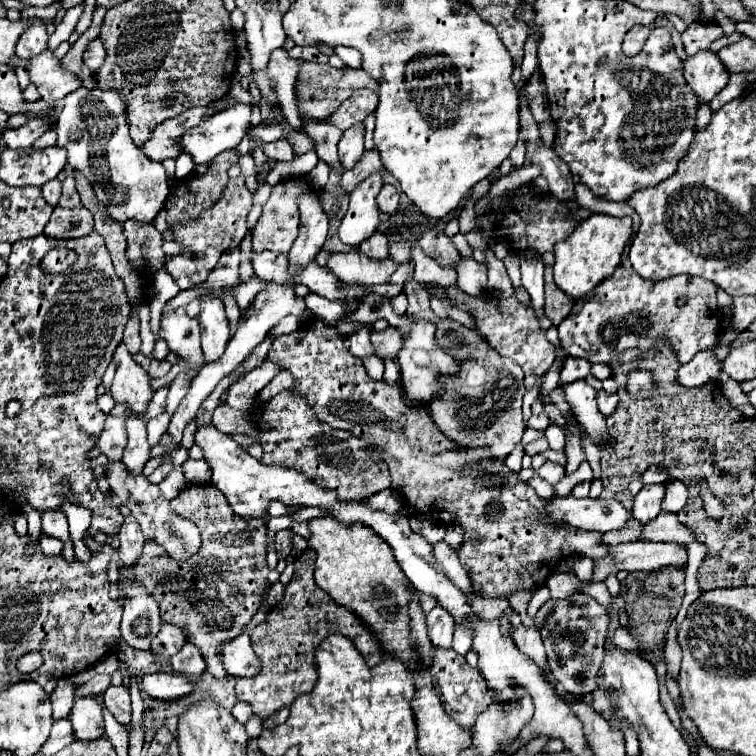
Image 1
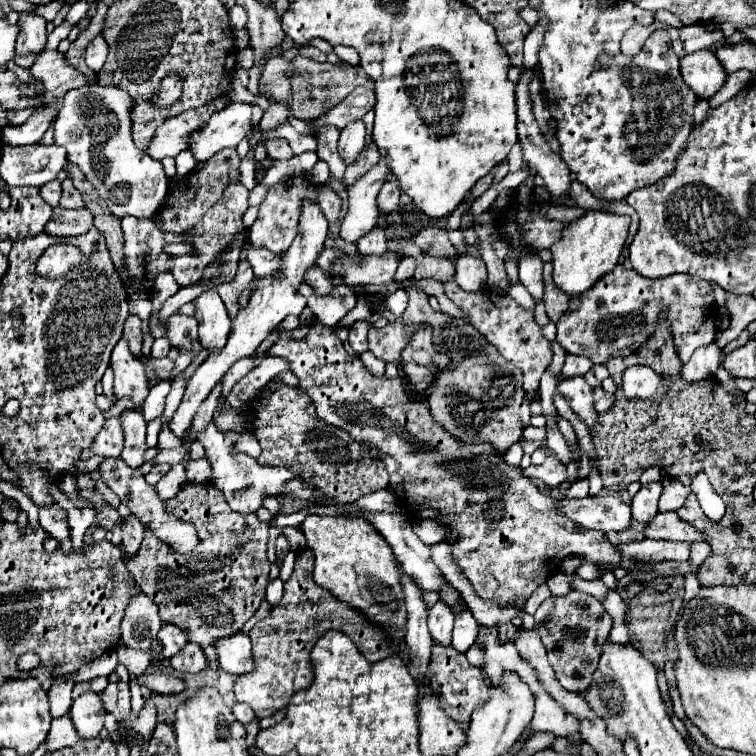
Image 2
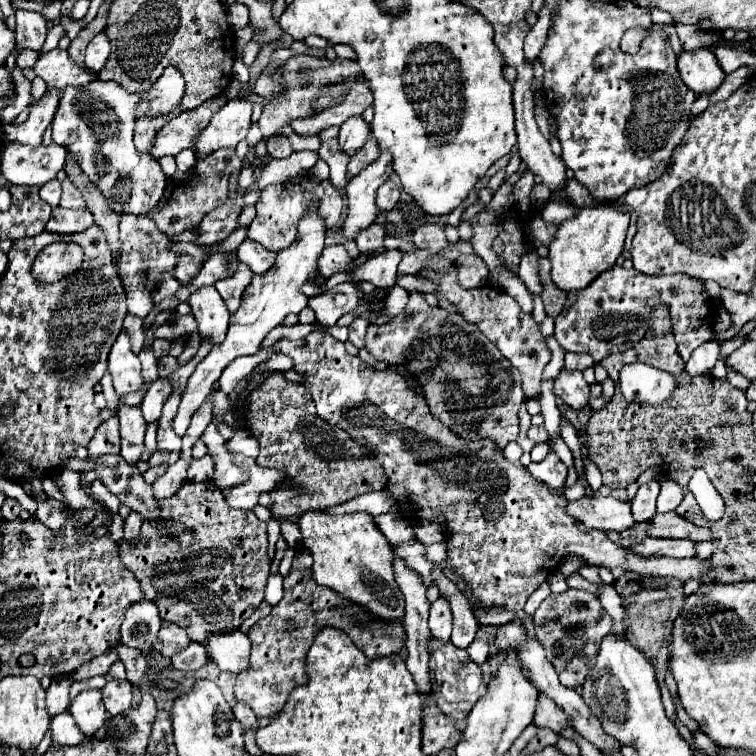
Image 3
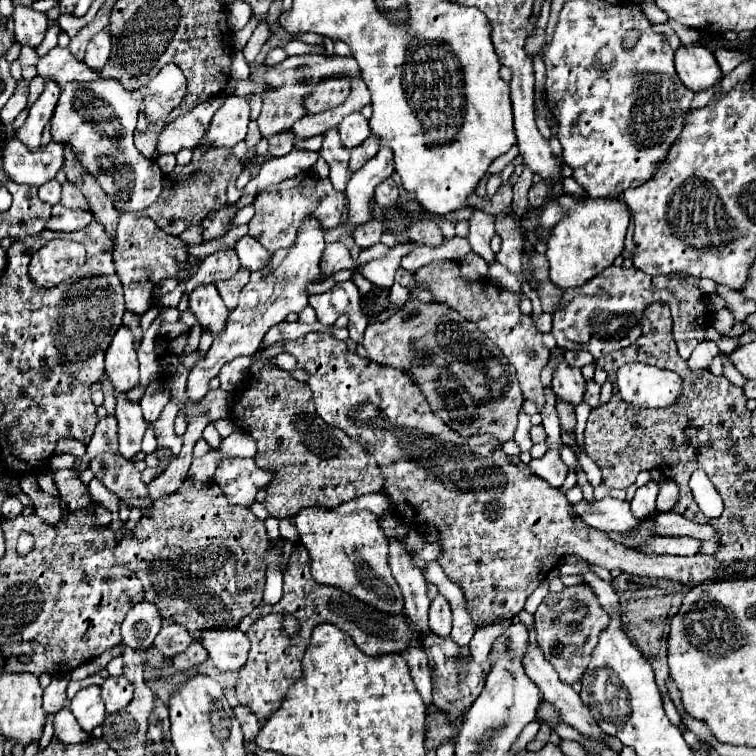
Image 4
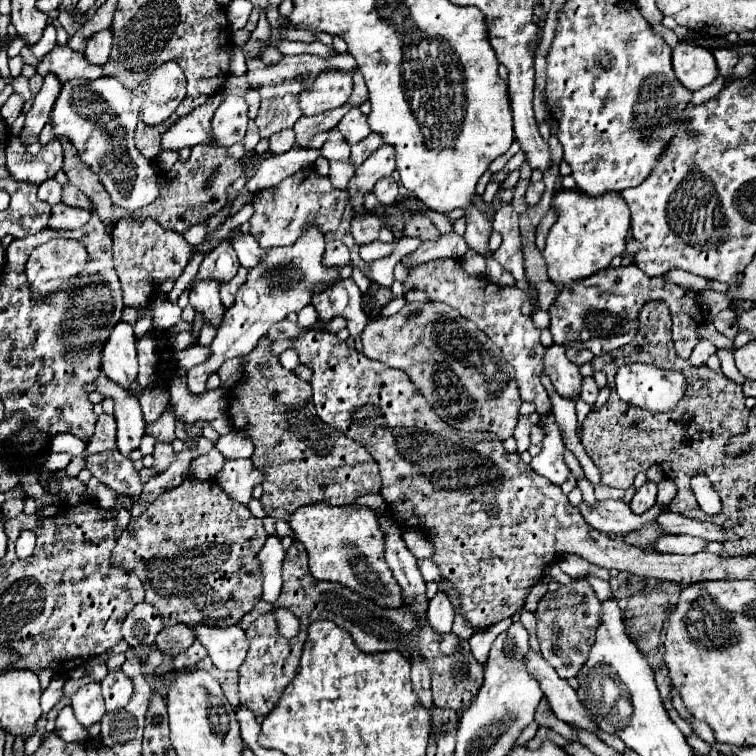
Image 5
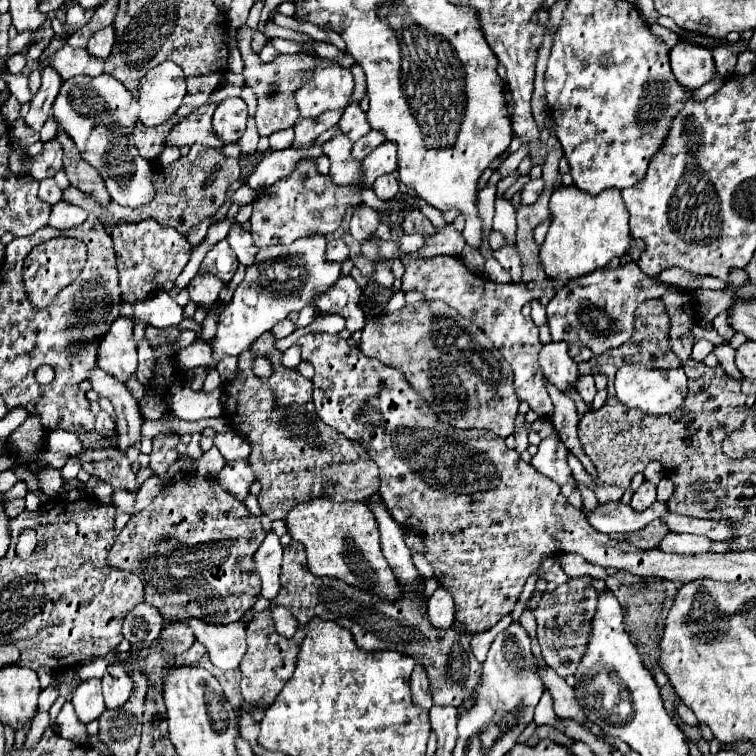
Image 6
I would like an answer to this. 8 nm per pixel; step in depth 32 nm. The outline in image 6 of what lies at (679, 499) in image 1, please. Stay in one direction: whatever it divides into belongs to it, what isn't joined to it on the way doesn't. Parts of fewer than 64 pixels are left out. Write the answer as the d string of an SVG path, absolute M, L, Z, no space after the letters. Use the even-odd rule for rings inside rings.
M662 478L658 484L658 500L668 502L668 498L674 494L674 484L670 478Z

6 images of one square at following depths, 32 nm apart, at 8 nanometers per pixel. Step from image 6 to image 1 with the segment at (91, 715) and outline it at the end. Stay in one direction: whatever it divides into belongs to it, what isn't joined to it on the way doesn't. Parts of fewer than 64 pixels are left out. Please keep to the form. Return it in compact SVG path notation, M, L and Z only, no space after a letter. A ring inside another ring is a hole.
M94 696L78 698L70 722L74 728L74 736L80 742L94 742L104 734L104 718L102 718L102 708L94 700Z

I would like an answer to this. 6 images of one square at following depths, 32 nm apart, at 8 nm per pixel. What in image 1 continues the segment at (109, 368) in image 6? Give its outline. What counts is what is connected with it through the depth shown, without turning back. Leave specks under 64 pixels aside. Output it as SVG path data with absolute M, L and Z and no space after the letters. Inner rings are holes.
M120 344L114 352L114 360L118 362L118 370L110 388L110 394L116 404L128 404L130 412L136 416L144 416L146 408L152 400L154 388L150 384L150 376L132 360L130 352L124 344Z

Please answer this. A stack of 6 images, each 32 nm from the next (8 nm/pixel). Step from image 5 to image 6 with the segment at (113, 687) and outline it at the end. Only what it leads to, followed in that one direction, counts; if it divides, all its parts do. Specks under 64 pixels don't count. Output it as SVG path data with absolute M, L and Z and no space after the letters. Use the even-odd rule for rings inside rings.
M122 664L108 666L102 678L102 694L106 700L106 708L122 708L132 694L132 678L124 672Z

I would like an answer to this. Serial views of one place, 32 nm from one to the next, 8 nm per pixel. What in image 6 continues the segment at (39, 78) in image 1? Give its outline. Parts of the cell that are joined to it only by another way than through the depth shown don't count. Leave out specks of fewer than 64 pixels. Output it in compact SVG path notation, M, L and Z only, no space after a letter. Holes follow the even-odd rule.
M68 44L58 48L42 66L42 68L54 68L62 80L68 80L72 76L100 76L104 72L104 62L102 60L92 60L86 50L78 50Z

